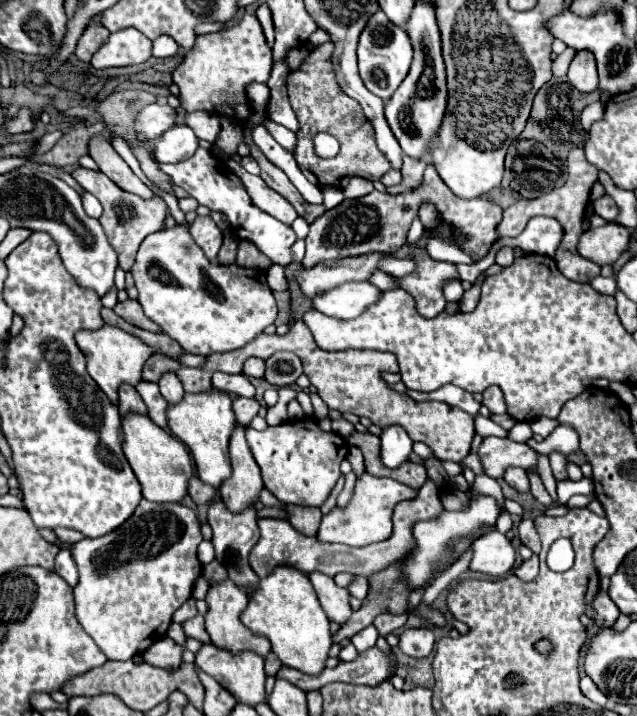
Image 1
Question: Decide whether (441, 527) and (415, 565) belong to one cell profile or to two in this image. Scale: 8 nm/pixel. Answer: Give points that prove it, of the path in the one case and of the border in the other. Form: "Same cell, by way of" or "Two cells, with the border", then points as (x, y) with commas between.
Same cell, by way of (428, 550)

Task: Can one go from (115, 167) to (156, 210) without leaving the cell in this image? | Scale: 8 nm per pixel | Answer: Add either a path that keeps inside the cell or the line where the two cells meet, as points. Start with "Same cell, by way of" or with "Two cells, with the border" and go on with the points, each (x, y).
Two cells, with the border (97, 169), (104, 172), (120, 188), (132, 192), (132, 194), (150, 199), (155, 193)

